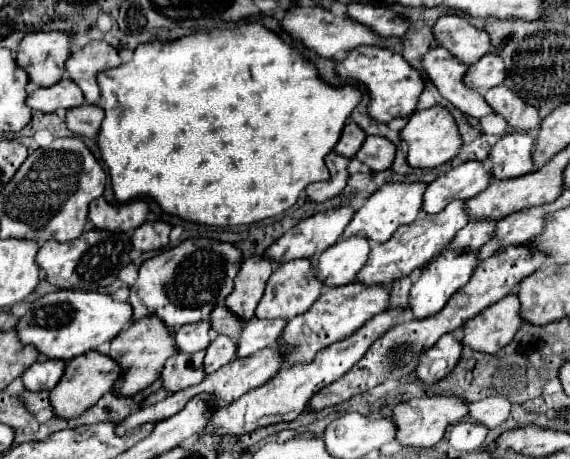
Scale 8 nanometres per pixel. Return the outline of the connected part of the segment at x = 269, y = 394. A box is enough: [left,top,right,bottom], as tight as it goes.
[209,310,399,436]

